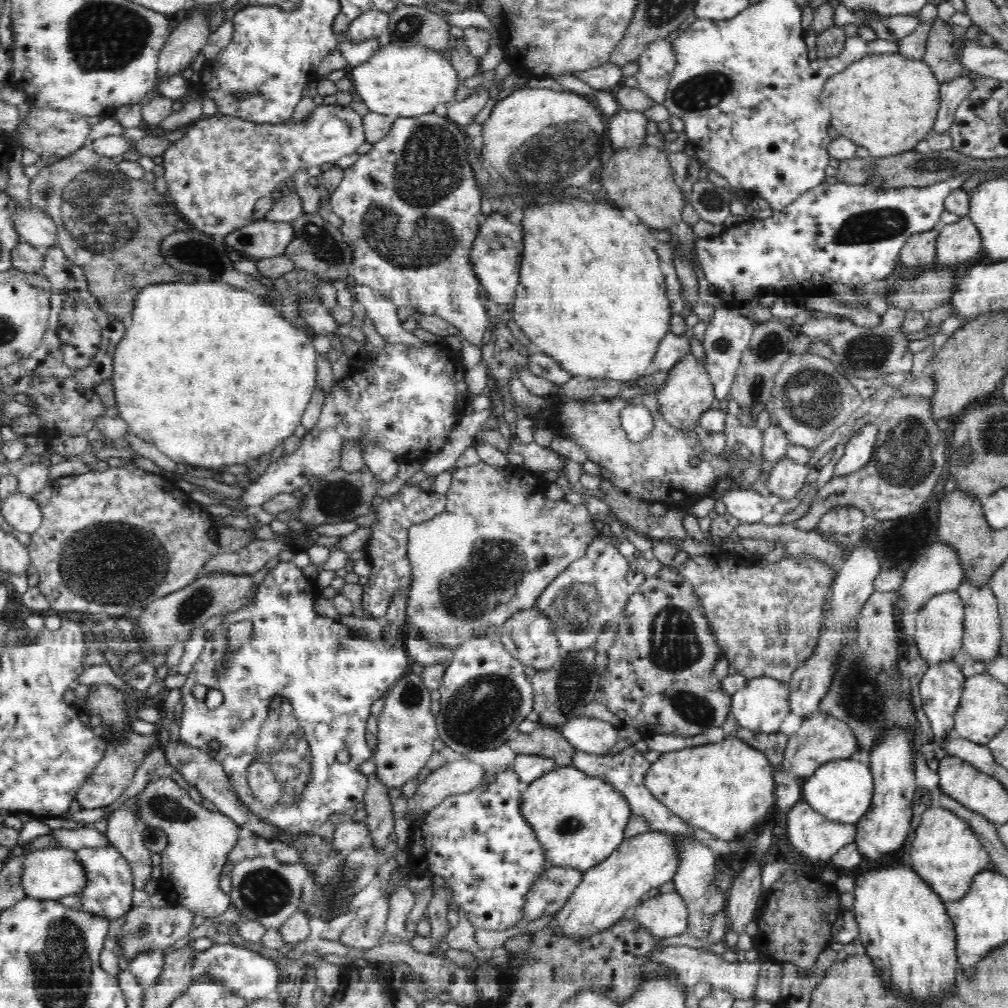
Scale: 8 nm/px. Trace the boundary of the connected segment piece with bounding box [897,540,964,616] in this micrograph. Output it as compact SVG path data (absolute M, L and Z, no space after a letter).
M942 540L932 544L926 550L926 554L912 568L906 571L904 580L899 586L901 603L899 604L899 609L897 609L897 614L900 616L914 614L926 604L926 600L930 600L930 597L936 596L940 592L957 591L963 578L964 567L961 564L960 555L958 555L956 547Z

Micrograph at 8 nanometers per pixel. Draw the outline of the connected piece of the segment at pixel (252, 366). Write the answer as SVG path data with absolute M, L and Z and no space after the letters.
M170 282L170 284L154 284L142 288L142 294L137 294L131 312L132 323L126 330L124 338L116 347L113 358L113 373L111 379L114 385L115 406L119 416L128 423L129 429L138 438L146 442L154 442L154 446L174 460L174 462L188 462L202 468L218 468L230 464L242 464L250 458L258 458L270 453L280 442L292 436L296 426L300 426L300 418L306 410L315 390L316 367L319 354L314 347L313 338L307 336L285 317L278 314L276 303L266 303L258 295L246 292L244 289L234 288L225 282Z

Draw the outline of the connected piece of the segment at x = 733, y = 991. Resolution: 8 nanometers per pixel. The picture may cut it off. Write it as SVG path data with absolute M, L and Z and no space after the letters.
M688 945L659 947L649 955L649 961L661 962L675 969L678 978L686 985L695 985L697 982L706 981L712 987L725 989L734 998L746 1000L755 996L760 969L764 962L761 960L745 962L726 962L723 956L718 956L706 948L693 948Z

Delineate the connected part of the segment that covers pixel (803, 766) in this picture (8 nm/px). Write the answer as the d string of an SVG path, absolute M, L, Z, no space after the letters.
M814 712L804 719L799 729L789 737L782 761L783 770L797 778L812 776L818 767L834 760L849 759L859 749L856 734L848 724L823 712Z

